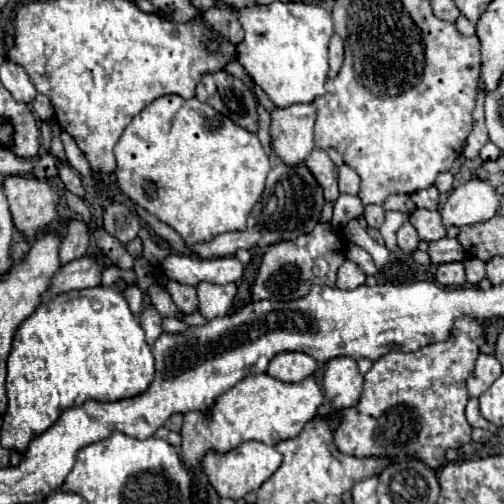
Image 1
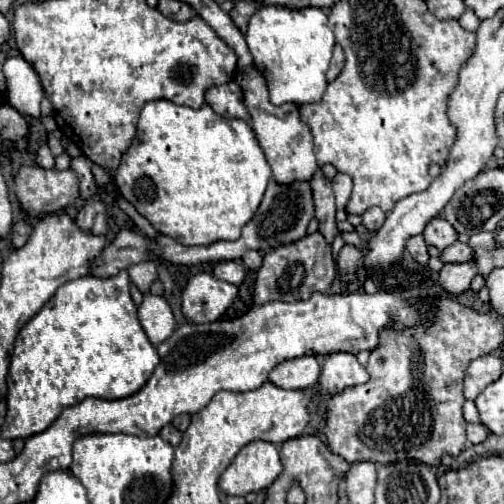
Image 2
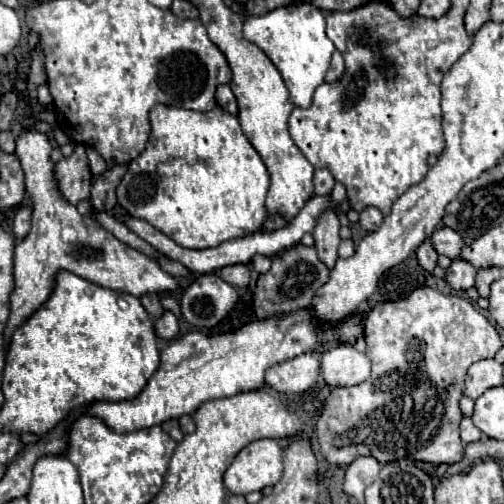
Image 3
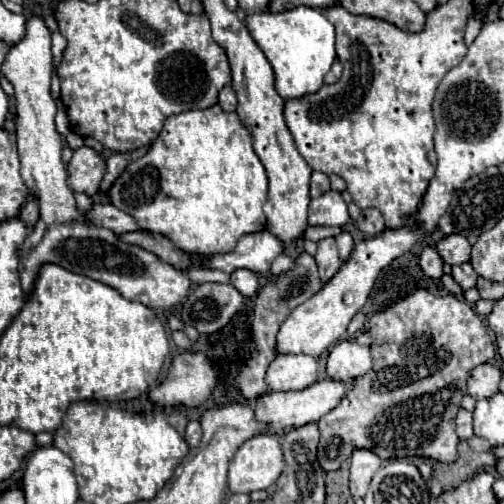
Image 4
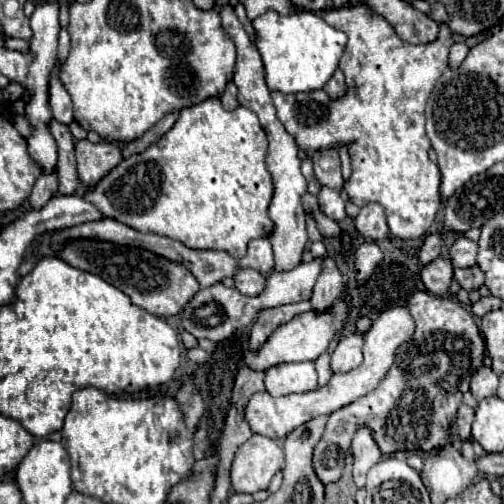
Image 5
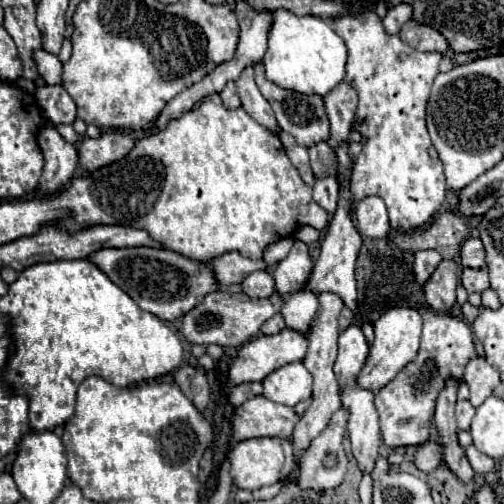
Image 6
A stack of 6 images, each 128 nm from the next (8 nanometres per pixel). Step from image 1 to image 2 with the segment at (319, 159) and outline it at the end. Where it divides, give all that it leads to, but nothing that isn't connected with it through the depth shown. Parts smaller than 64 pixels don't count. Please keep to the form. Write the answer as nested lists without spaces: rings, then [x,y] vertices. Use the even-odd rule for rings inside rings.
[[[318,170],[310,182],[312,196],[314,196],[314,208],[316,208],[316,220],[318,220],[318,232],[326,238],[328,244],[334,242],[338,228],[336,228],[336,208],[334,208],[334,192],[332,182],[328,182],[322,172]]]

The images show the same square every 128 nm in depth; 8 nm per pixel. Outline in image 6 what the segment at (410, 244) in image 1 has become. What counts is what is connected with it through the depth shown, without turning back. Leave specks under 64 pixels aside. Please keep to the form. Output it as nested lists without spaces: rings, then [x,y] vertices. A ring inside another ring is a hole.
[[[442,260],[432,278],[426,284],[426,302],[434,312],[450,312],[456,304],[458,264],[454,260]]]

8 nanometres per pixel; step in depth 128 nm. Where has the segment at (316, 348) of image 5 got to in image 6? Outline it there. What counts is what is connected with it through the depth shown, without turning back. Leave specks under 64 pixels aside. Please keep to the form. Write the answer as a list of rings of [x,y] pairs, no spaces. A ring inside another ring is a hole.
[[[284,328],[274,336],[262,334],[262,336],[250,340],[248,344],[244,344],[240,348],[240,352],[238,352],[238,356],[236,356],[236,360],[234,360],[234,364],[230,366],[230,372],[228,372],[228,384],[236,386],[236,384],[244,384],[244,382],[260,382],[270,372],[274,372],[276,368],[290,364],[290,362],[296,362],[296,360],[302,360],[306,356],[306,348],[308,348],[306,336],[298,334],[290,328]]]

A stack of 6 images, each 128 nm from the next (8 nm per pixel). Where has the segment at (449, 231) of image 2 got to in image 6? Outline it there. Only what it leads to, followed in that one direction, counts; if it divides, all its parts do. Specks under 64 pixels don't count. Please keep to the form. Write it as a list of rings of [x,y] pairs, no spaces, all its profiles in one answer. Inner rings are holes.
[[[468,238],[460,248],[460,258],[462,258],[462,266],[486,270],[486,252],[480,238]]]

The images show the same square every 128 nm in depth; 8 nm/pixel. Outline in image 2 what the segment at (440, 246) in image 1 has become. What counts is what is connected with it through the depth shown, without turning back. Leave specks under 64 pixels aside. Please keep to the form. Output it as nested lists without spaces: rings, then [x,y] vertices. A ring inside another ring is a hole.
[[[454,242],[452,246],[448,246],[442,256],[440,256],[442,262],[472,262],[474,260],[474,252],[468,244],[462,244],[462,242]]]

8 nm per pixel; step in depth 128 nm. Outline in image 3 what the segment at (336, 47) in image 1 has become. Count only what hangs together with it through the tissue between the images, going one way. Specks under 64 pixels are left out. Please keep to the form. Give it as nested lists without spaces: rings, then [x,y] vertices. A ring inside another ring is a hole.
[[[336,50],[330,62],[330,70],[326,74],[326,82],[336,82],[342,74],[344,74],[344,60],[342,60],[342,54]]]

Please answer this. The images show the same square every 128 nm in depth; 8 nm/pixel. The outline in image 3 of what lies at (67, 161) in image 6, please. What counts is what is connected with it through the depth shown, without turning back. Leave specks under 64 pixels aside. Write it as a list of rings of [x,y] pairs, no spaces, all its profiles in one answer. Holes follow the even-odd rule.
[[[20,208],[16,212],[12,230],[14,230],[14,234],[16,234],[18,240],[22,240],[28,234],[28,230],[30,230],[30,216],[32,216],[32,208]]]

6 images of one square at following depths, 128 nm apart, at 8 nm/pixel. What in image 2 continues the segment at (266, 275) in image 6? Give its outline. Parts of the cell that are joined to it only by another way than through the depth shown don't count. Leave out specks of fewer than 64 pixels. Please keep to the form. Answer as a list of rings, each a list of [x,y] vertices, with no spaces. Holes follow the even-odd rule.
[[[224,260],[214,266],[212,274],[220,280],[226,280],[226,282],[238,286],[244,280],[244,264],[240,260]]]

